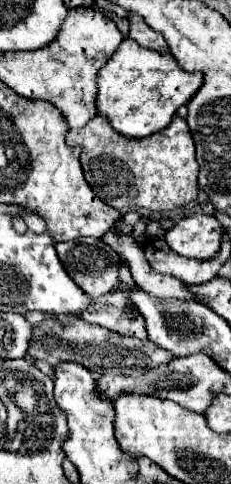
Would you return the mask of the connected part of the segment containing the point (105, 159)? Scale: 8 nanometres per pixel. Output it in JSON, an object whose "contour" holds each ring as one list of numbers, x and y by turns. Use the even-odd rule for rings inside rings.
{"contour":[[97,115,83,129,69,129,67,145,81,145,81,165,87,183,99,199,103,199,117,211,127,207,129,211,141,207,151,211,171,211,179,205,187,205,199,195,199,165,195,161,195,143,187,123,177,115,167,129,145,139,119,135,107,123,107,119]]}

